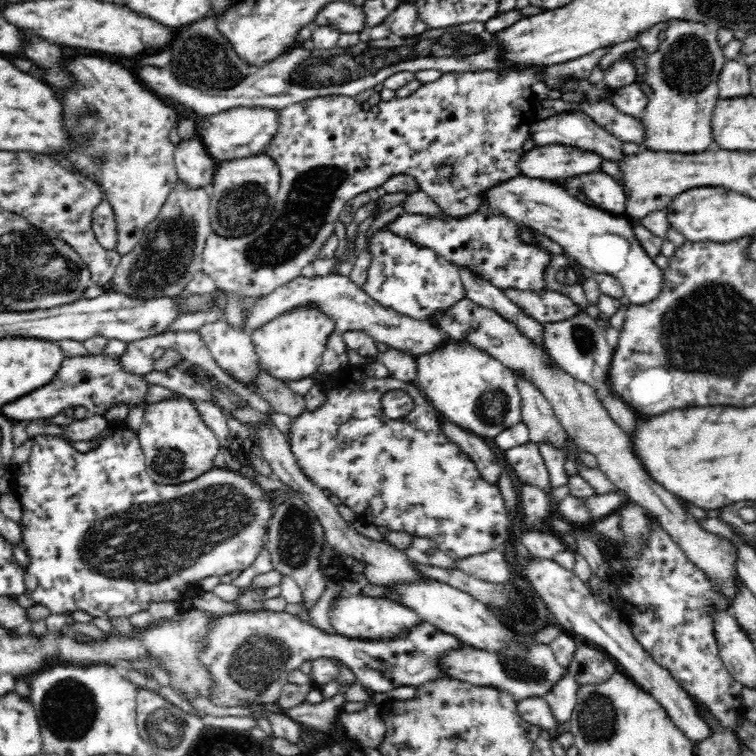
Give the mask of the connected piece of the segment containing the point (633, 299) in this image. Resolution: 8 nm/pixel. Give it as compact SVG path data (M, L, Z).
M522 174L494 185L484 194L480 209L502 213L522 228L532 229L558 242L575 261L594 273L615 276L621 282L623 300L628 305L653 301L662 290L663 270L648 256L633 231L634 221L606 210L587 205L563 187Z

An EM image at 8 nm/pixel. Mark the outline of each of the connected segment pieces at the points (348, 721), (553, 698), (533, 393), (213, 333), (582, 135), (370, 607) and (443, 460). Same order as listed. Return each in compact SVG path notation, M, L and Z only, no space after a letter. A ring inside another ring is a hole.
M370 702L361 711L342 711L337 717L337 722L342 725L346 735L359 746L378 749L386 732L386 723L380 718L378 708L379 705Z
M566 674L554 684L552 690L543 698L550 705L552 714L559 723L571 719L577 703L577 690L580 684L569 674Z
M516 371L513 374L521 397L521 416L524 424L528 426L530 441L535 444L548 441L566 455L564 448L568 434L553 412L553 408L532 381L518 375Z
M226 320L208 322L196 331L224 372L258 392L254 378L260 364L250 332L233 328Z
M582 110L562 112L546 118L546 120L532 122L529 126L529 134L535 142L535 146L544 145L568 145L592 151L606 160L620 162L625 154L622 151L622 141L619 141L613 134L604 130L594 119Z
M362 593L343 595L330 607L330 622L337 634L354 639L386 640L401 635L421 620L411 608L394 603L384 597L371 597Z
M346 366L339 372L331 373L320 384L322 392L326 394L326 402L316 411L310 412L306 409L301 416L292 420L290 426L290 435L287 436L289 446L300 465L300 470L309 477L309 479L325 491L330 490L331 494L337 496L343 504L349 506L357 515L370 516L376 527L382 526L390 531L404 532L414 537L428 537L434 539L438 543L438 548L445 552L452 560L460 560L461 558L472 556L478 553L483 553L492 549L502 549L503 544L510 540L512 528L512 516L507 515L504 507L504 499L500 494L498 486L494 486L486 482L481 477L478 468L472 464L472 458L459 448L459 445L450 440L441 430L440 419L438 418L437 408L434 407L422 393L421 389L410 383L404 383L401 380L396 380L390 376L385 378L368 377L362 368L354 366ZM391 390L403 390L414 402L414 410L404 419L390 420L384 415L382 408L382 396Z

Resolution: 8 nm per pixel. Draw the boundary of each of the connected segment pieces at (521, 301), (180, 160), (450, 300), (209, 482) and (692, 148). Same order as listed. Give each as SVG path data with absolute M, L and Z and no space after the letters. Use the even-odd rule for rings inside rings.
M508 288L508 290L502 290L502 293L524 313L542 324L568 320L582 309L582 305L574 301L570 294L556 292L549 288L544 288L540 292Z
M197 135L176 144L173 158L177 177L190 189L209 188L213 184L218 162L209 155Z
M388 227L378 229L370 238L369 250L372 260L363 289L375 302L393 308L398 314L436 325L434 312L448 310L454 302L467 297L457 265L440 257L435 250L390 231Z
M124 426L110 432L100 442L96 440L96 448L88 453L78 452L66 437L38 434L32 440L34 444L32 454L28 462L18 467L13 493L18 497L22 506L22 521L18 524L23 530L24 547L27 554L30 555L30 564L24 568L26 594L35 602L34 604L43 604L52 613L72 615L76 610L83 610L93 617L100 617L101 619L129 618L135 612L147 610L149 603L152 602L168 602L180 598L180 596L184 600L188 594L194 597L200 593L197 586L199 580L208 578L208 576L224 576L224 574L230 574L234 570L246 570L256 560L256 556L260 554L260 550L265 544L267 529L275 510L272 501L264 493L270 494L270 491L264 490L258 482L247 478L240 471L214 467L190 482L169 485L158 484L147 473L145 455L137 432L133 432Z
M674 19L669 21L669 27L662 33L662 38L658 52L650 53L645 59L646 72L639 84L648 97L648 104L640 116L642 125L646 127L646 140L640 146L643 150L680 153L699 153L710 146L715 148L711 120L719 99L718 78L726 62L715 26Z

